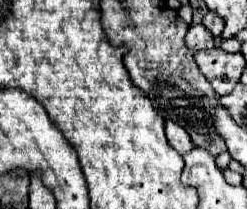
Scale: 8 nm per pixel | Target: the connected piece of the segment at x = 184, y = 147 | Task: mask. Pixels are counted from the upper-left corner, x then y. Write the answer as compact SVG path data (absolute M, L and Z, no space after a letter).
M166 121L166 137L168 137L170 145L172 145L180 155L192 149L190 135L186 133L186 129L184 129L182 125L176 125L176 123L172 123L172 121Z

